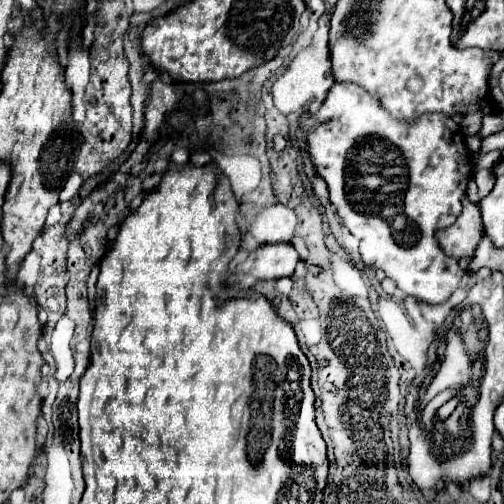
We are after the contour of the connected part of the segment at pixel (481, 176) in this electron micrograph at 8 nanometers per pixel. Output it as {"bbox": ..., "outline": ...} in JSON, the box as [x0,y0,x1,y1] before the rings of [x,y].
{"bbox":[475,170,495,198],"outline":[[[477,170],[477,172],[475,172],[475,182],[477,182],[477,186],[479,186],[479,196],[483,198],[487,192],[491,192],[495,178],[493,178],[491,170]]]}

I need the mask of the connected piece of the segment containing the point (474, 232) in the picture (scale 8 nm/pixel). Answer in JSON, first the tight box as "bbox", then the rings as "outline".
{"bbox":[437,198,483,258],"outline":[[[463,198],[463,212],[459,214],[457,222],[449,226],[447,230],[441,230],[437,234],[441,248],[445,254],[455,258],[473,256],[479,240],[483,238],[483,224],[479,206],[471,204],[467,198]]]}

